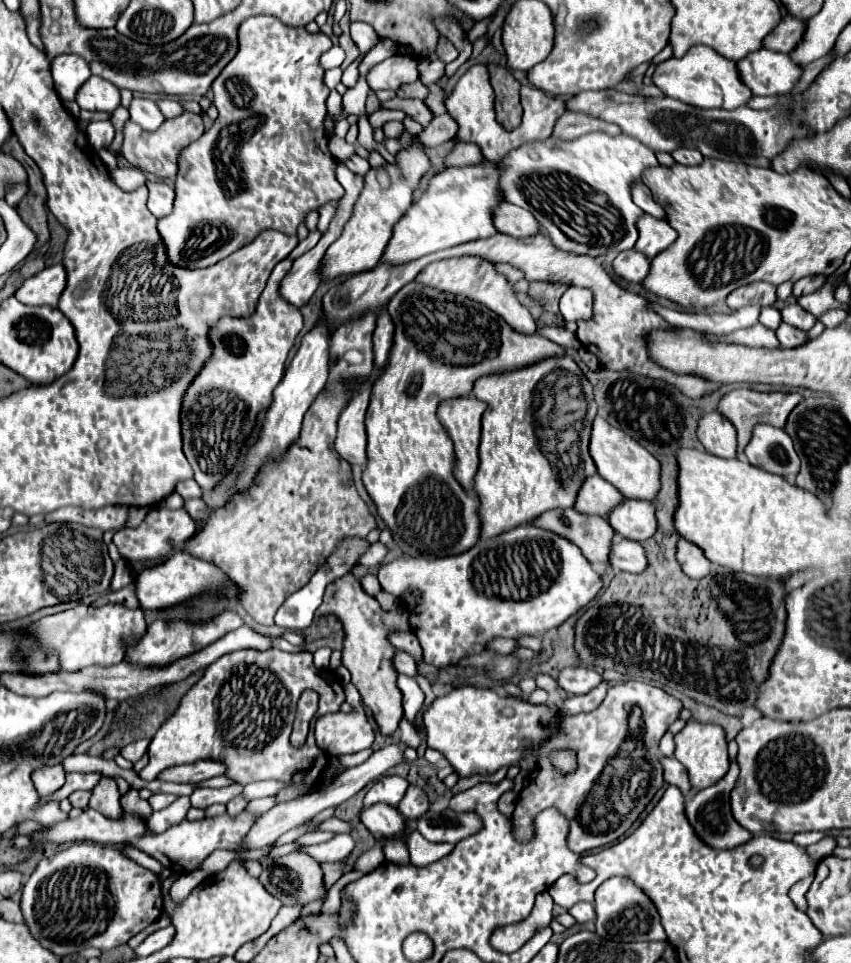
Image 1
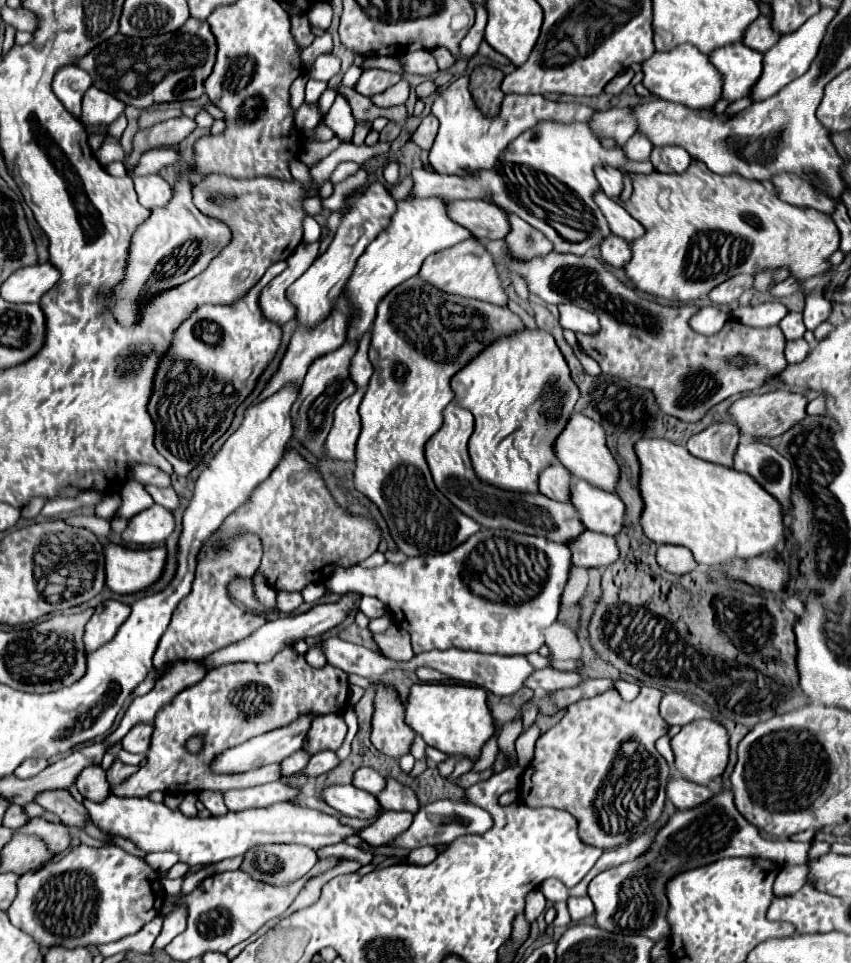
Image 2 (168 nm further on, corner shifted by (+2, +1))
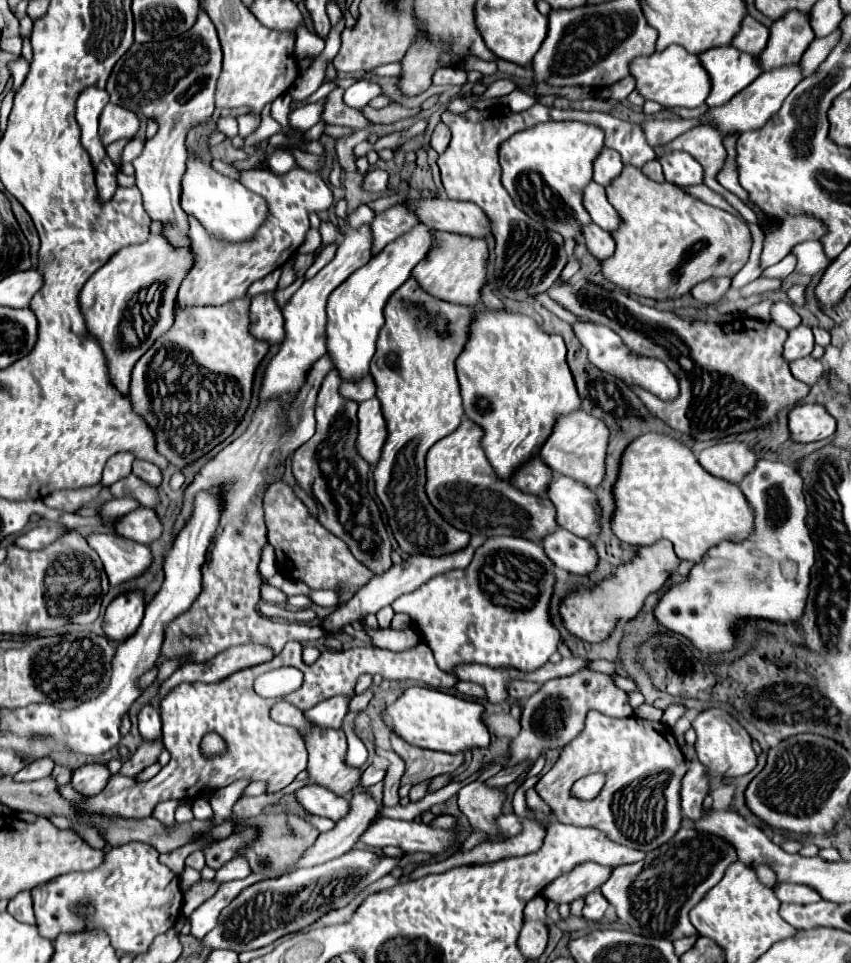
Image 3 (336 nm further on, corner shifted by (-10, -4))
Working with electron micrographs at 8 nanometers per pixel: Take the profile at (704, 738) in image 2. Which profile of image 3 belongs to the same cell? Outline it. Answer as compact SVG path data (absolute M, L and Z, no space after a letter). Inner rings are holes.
M708 709L696 715L692 721L692 727L698 735L694 747L698 761L708 769L708 775L724 775L724 777L740 777L754 769L756 765L756 753L752 751L752 739L746 733L746 729L726 711L722 709Z

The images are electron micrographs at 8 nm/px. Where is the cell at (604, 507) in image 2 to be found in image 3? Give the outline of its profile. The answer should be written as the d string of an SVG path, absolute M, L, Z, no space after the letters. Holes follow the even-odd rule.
M556 475L550 491L550 499L558 509L558 523L576 533L578 537L596 537L600 531L598 519L598 497L594 491L570 477Z

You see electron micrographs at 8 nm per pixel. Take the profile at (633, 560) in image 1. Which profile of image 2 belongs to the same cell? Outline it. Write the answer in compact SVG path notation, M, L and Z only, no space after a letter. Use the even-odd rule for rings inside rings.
M582 532L578 538L570 540L568 544L572 552L572 566L596 568L612 564L618 558L618 548L612 536L596 534L596 532Z

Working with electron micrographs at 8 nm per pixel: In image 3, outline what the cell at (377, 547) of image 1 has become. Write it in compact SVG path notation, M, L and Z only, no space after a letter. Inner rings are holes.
M334 369L324 377L316 399L316 433L306 445L298 447L292 453L292 473L296 481L314 493L320 501L322 511L318 513L320 523L332 531L336 537L342 537L352 549L354 557L370 567L376 575L386 573L392 567L390 561L390 539L386 525L382 523L380 509L368 493L368 473L370 465L356 453L356 409L358 403L340 395L342 377Z

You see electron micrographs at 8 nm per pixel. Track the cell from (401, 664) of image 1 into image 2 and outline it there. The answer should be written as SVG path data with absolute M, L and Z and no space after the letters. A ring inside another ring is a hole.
M420 668L416 670L420 682L442 682L442 680L450 680L448 674L442 674L438 670L430 670L430 668Z

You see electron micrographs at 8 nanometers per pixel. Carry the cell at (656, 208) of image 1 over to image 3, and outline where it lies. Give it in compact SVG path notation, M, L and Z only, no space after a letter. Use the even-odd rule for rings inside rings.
M604 147L602 153L594 161L594 181L602 187L608 187L620 175L622 167L624 165L622 165L618 153Z

